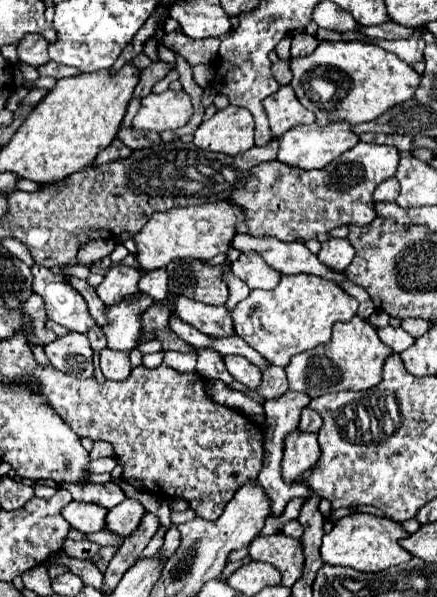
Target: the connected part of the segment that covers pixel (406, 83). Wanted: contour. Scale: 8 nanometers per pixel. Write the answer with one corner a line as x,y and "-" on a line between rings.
323,40
323,42
319,42
319,46
315,48
313,54
309,54
305,58
291,58
291,70
293,70
291,86
295,88
295,92
303,92
305,74
313,72
315,68
341,70
351,80
351,88
349,88
347,96
339,102
339,106
335,110
321,110
313,100
305,100
305,94
297,94
299,102
315,114
315,118
317,118
315,122
319,126
325,126
329,122
339,122
339,120
349,122
353,126
375,120
383,112
391,110
393,106
413,98
417,84
421,80
421,76
409,64
405,64
403,60
397,60
397,54
383,50
381,46
377,46
373,42
365,42
365,40
337,40
337,42

